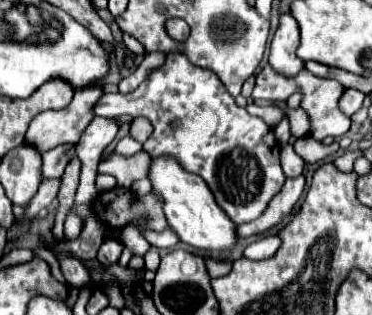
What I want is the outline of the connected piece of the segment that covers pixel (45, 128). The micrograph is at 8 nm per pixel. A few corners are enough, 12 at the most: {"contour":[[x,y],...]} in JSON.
{"contour":[[101,88],[75,90],[65,110],[37,114],[25,144],[77,144]]}

